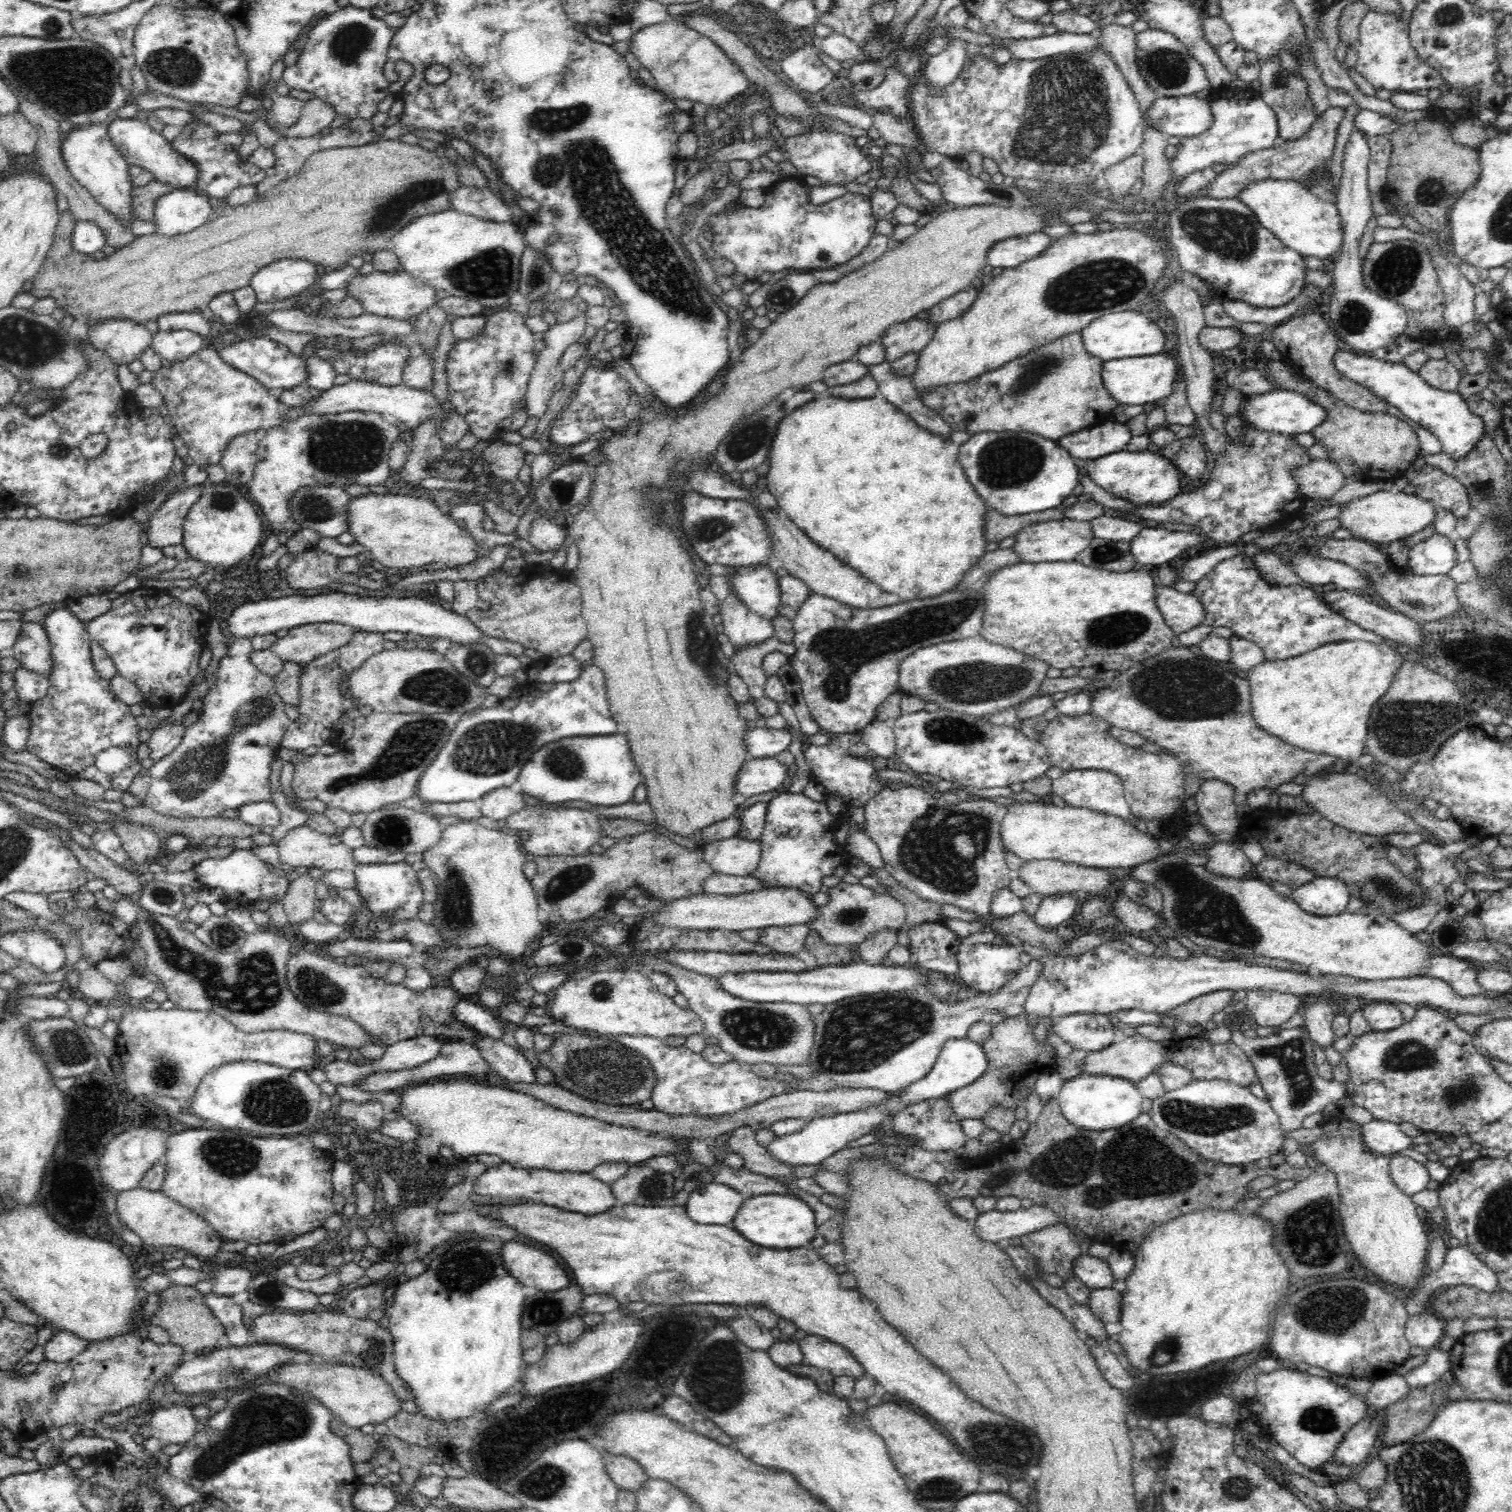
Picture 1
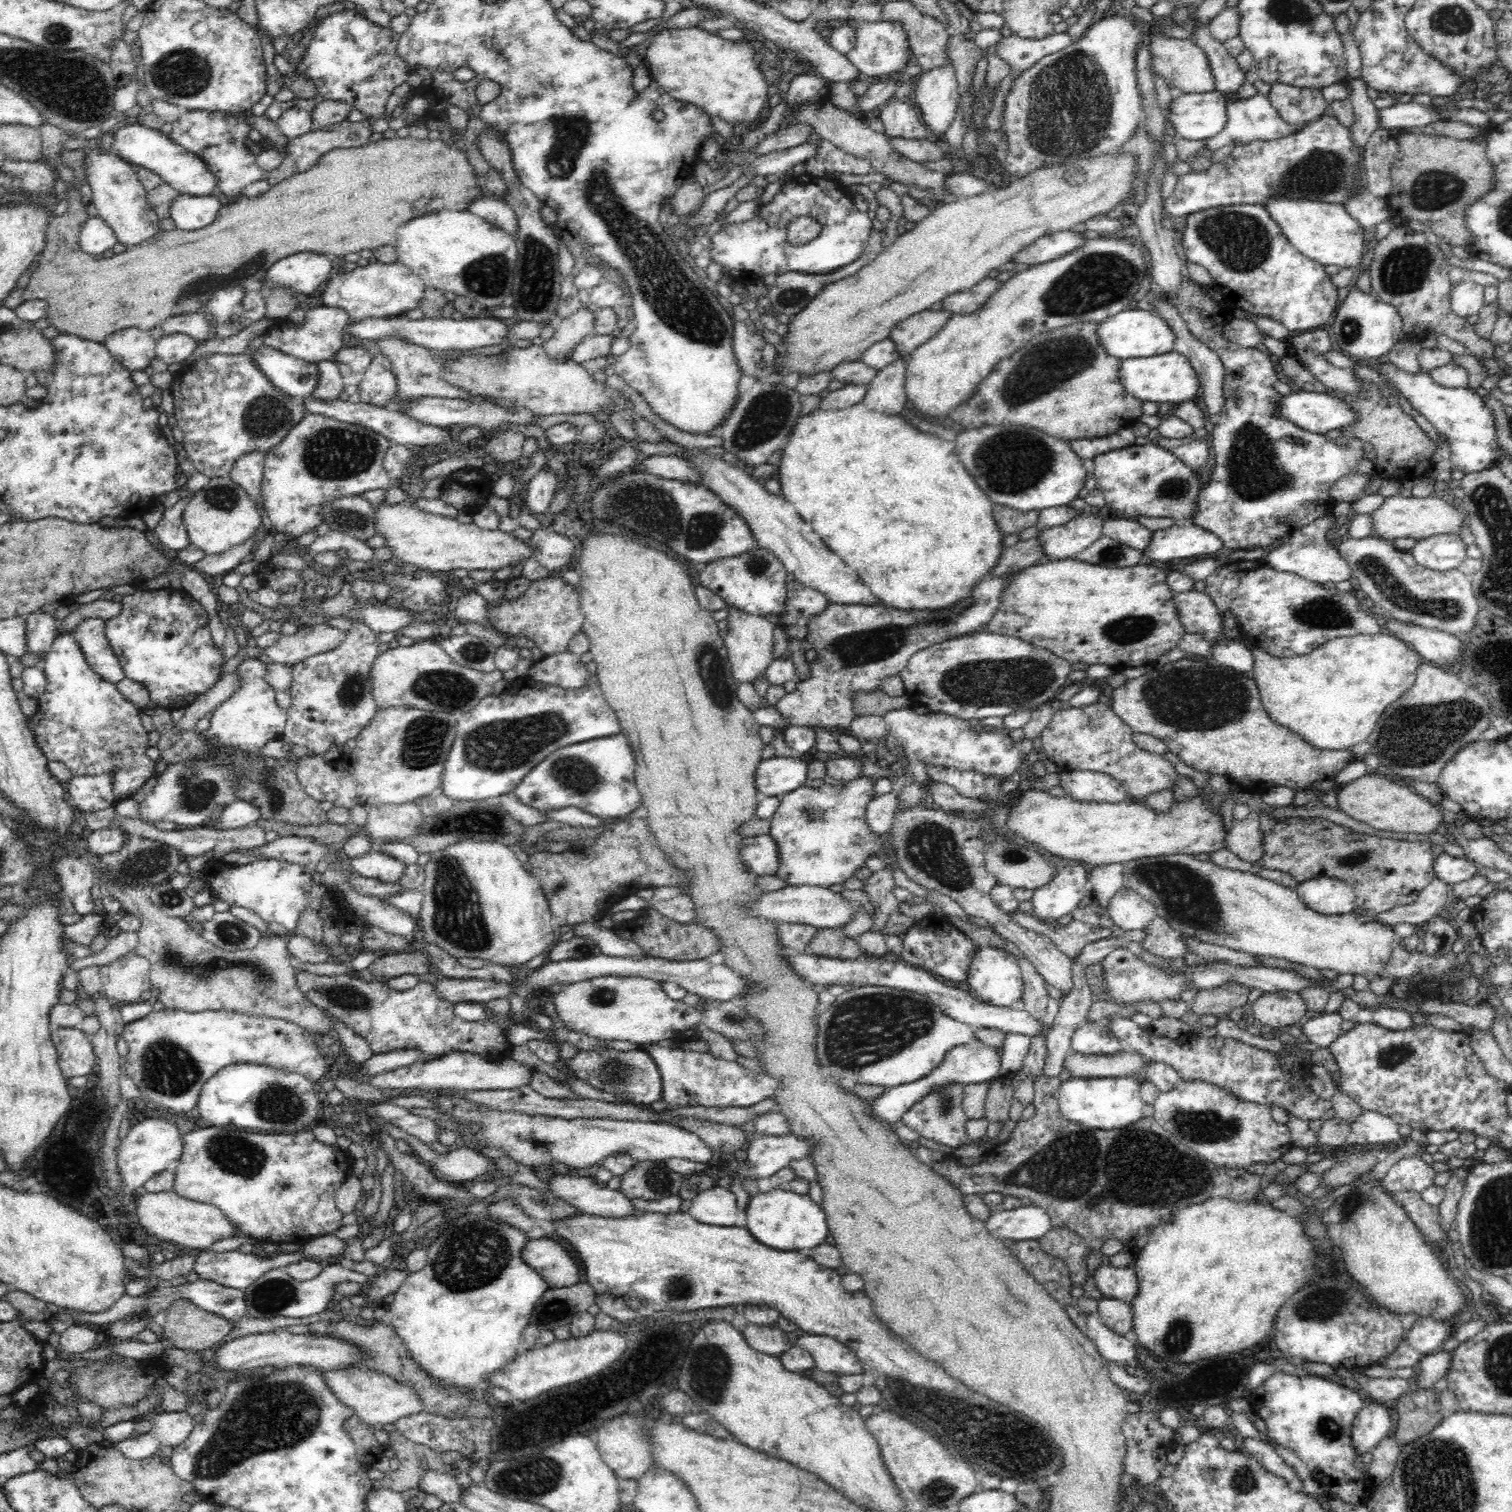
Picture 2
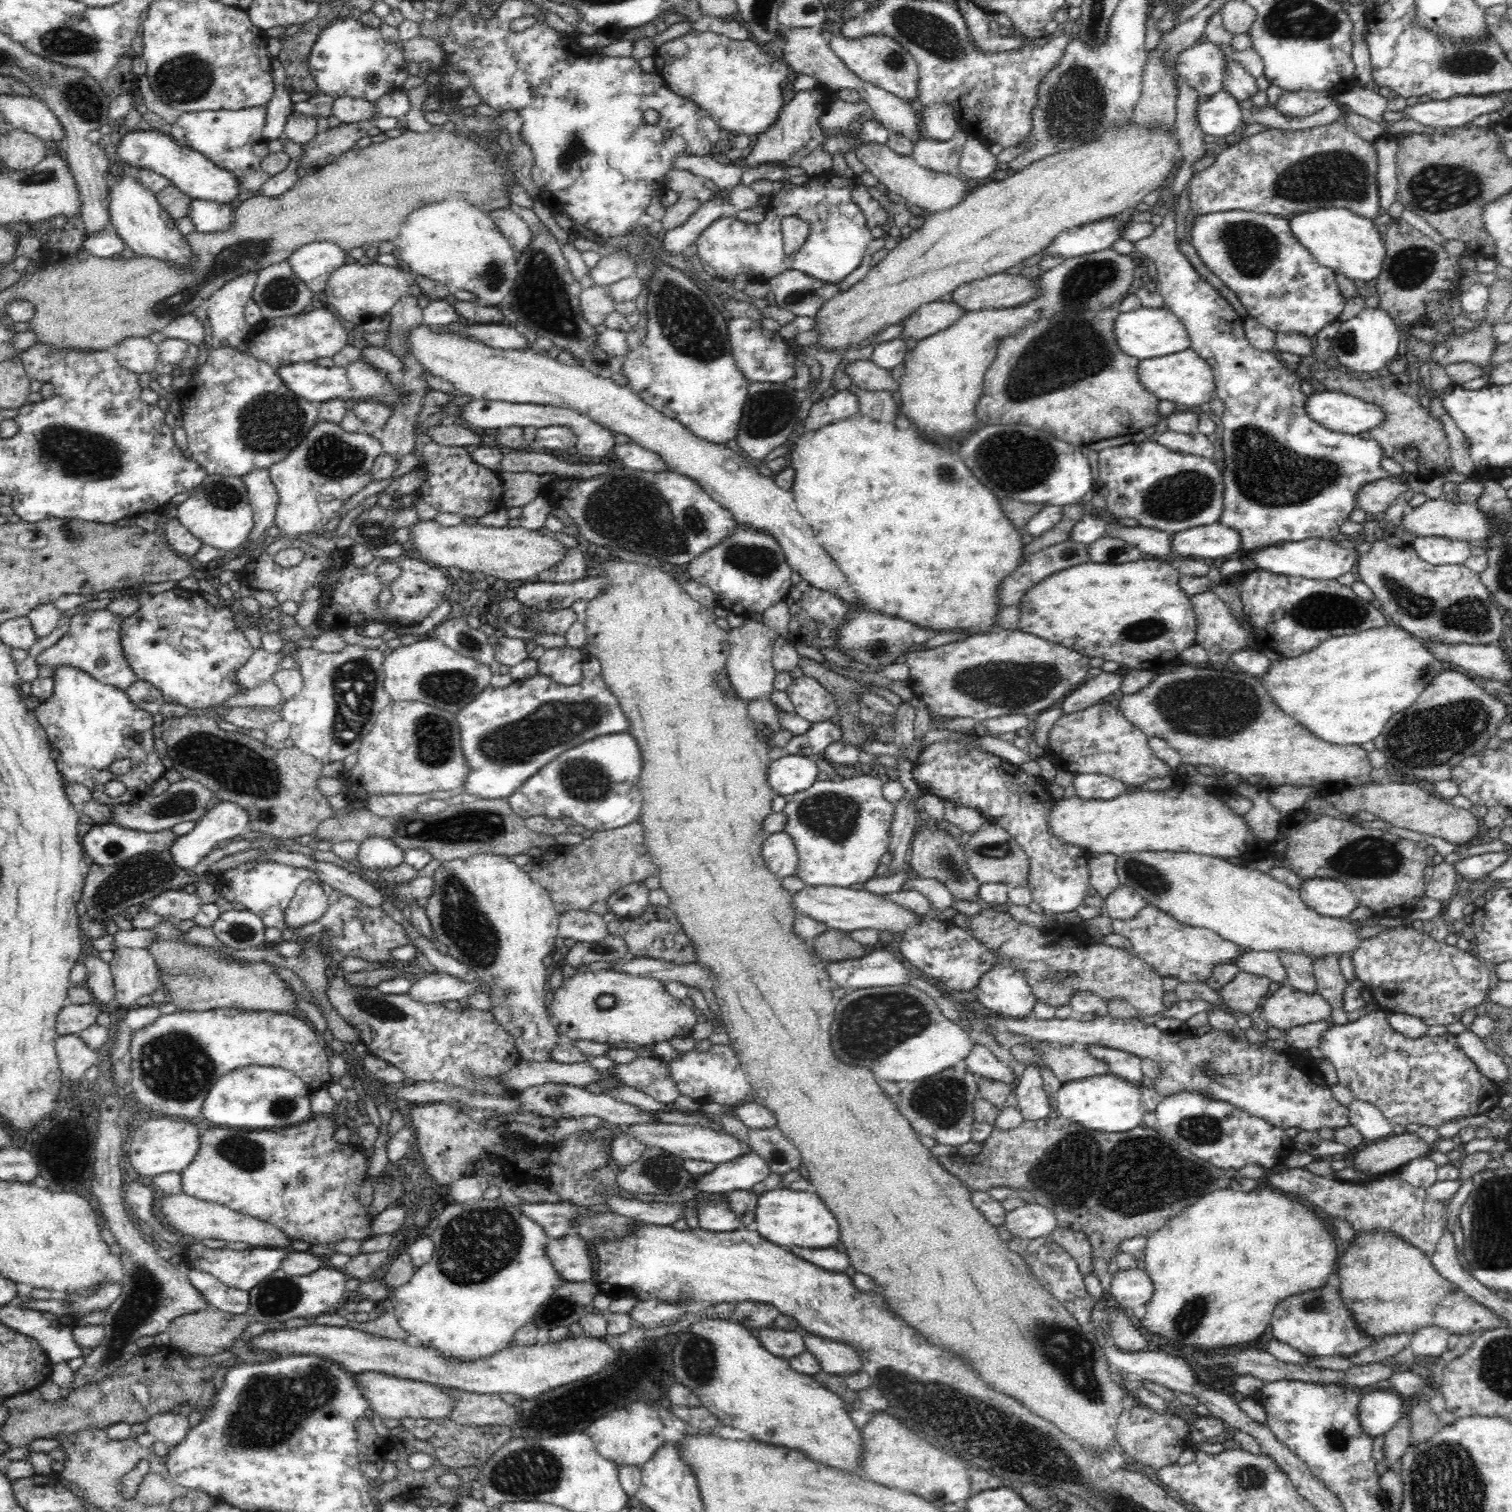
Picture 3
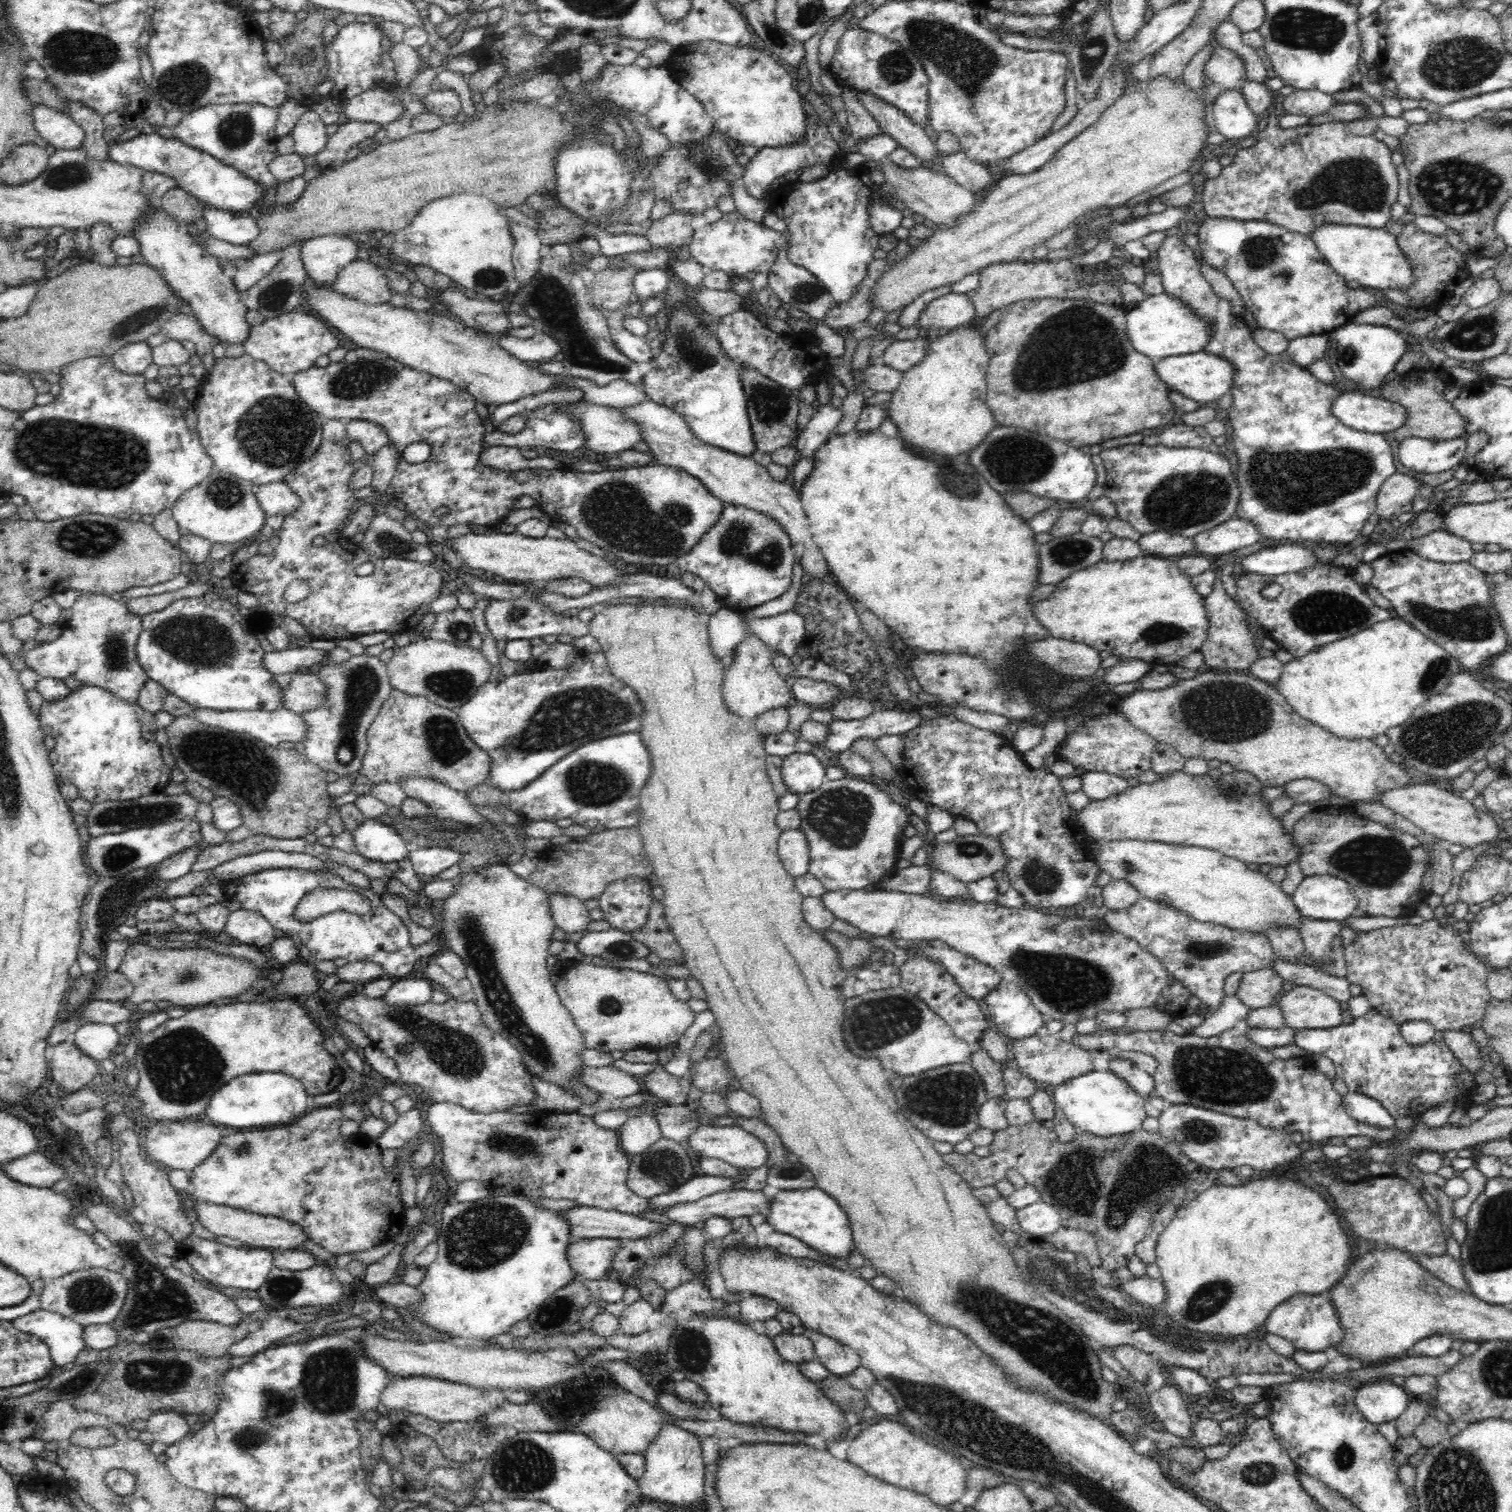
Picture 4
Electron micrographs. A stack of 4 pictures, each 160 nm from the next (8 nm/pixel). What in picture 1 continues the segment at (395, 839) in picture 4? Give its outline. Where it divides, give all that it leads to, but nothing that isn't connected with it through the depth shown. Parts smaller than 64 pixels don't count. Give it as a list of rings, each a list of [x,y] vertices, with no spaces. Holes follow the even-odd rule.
[[[404,861],[391,864],[360,864],[355,865],[353,871],[357,880],[355,889],[363,896],[361,899],[368,910],[374,912],[377,918],[382,918],[382,914],[391,913],[395,922],[416,919],[420,904],[425,898],[424,889],[412,865]]]

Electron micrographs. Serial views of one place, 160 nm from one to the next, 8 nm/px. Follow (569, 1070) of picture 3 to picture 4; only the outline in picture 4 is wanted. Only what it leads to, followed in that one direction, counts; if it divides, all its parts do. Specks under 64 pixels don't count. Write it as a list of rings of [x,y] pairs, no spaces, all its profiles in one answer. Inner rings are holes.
[[[587,1066],[583,1071],[583,1082],[594,1091],[609,1097],[614,1102],[628,1096],[644,1092],[640,1077],[634,1077],[612,1066],[593,1068]]]

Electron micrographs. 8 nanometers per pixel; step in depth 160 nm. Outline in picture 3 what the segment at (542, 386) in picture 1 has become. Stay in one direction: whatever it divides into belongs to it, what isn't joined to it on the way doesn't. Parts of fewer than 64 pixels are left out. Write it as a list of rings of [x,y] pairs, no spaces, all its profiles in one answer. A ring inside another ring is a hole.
[[[596,286],[582,289],[579,294],[584,320],[596,326],[602,324],[606,315],[614,312],[615,300],[607,294],[609,286]]]

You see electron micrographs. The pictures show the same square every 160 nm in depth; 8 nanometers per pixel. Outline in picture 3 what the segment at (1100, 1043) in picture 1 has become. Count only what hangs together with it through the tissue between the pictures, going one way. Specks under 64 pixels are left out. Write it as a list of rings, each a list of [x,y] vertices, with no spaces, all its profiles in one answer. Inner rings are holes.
[[[1098,1045],[1087,1046],[1086,1050],[1101,1062],[1108,1064],[1108,1074],[1124,1078],[1139,1087],[1142,1086],[1144,1074],[1139,1056],[1120,1050],[1104,1049],[1103,1046]]]

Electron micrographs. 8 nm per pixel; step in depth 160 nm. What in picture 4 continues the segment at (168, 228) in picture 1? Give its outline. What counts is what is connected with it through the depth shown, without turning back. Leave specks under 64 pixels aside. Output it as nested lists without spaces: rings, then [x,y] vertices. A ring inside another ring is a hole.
[[[208,206],[204,211],[201,226],[214,238],[233,245],[250,244],[261,236],[261,228],[252,215],[232,213]]]

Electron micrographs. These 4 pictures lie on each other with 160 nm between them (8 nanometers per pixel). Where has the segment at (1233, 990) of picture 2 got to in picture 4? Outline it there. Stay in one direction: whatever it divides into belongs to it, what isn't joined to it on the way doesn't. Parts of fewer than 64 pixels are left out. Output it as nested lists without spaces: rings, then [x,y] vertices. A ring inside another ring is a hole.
[[[1271,967],[1243,973],[1236,996],[1251,1010],[1266,1008],[1276,1004],[1274,1000],[1278,1000],[1283,994],[1283,981],[1284,978]]]

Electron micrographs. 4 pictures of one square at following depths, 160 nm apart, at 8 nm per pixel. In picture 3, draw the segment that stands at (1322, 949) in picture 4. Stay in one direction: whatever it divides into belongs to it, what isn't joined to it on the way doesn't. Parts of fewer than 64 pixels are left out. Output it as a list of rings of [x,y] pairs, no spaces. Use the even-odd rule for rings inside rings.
[[[1334,954],[1314,958],[1312,970],[1317,978],[1317,993],[1321,994],[1322,998],[1325,998],[1332,1006],[1332,1024],[1343,1025],[1348,1023],[1348,1011],[1344,1009],[1344,988],[1346,988],[1348,981],[1340,973],[1338,958]]]

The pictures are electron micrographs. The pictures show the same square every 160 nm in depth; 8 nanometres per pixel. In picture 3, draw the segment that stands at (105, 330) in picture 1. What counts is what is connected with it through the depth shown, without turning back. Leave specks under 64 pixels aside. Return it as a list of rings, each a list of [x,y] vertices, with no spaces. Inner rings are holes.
[[[128,337],[114,346],[116,358],[122,367],[135,374],[150,373],[159,361],[157,344],[148,337]]]

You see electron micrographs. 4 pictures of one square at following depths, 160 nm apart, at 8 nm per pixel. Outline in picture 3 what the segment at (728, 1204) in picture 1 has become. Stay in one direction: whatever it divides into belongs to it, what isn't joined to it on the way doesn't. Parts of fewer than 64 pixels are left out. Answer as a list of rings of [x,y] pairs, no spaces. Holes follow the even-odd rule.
[[[710,1202],[709,1205],[697,1210],[700,1228],[714,1232],[730,1232],[744,1228],[736,1213],[728,1203]]]

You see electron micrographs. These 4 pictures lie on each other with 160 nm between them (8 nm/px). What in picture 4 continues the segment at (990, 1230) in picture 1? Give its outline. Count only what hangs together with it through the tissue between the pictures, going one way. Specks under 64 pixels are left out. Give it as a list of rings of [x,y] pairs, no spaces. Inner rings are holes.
[[[1041,1201],[1017,1210],[1015,1215],[1020,1228],[1034,1239],[1044,1238],[1061,1227],[1059,1212],[1052,1205]]]

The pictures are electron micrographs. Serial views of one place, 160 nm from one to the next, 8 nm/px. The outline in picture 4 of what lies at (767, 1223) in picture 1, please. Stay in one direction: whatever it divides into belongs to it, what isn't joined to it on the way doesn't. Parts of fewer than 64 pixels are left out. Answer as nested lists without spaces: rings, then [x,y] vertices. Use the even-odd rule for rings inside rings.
[[[818,1188],[809,1190],[784,1190],[778,1191],[772,1197],[772,1204],[769,1206],[769,1213],[766,1221],[769,1222],[776,1232],[789,1234],[808,1244],[812,1248],[832,1257],[848,1256],[850,1251],[856,1251],[852,1244],[852,1230],[848,1226],[848,1218],[844,1210],[838,1206],[838,1202],[830,1195]]]

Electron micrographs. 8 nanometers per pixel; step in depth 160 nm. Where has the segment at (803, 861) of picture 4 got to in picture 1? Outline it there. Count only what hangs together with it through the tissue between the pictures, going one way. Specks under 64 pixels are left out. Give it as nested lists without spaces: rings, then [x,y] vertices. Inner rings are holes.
[[[736,836],[709,842],[705,848],[704,861],[713,868],[714,873],[750,875],[762,862],[760,839]]]

